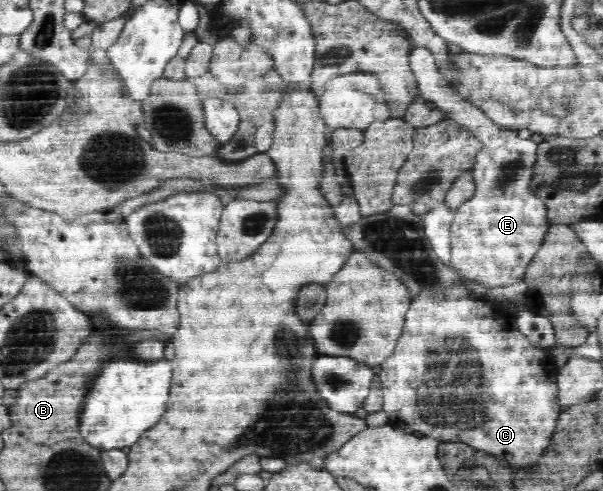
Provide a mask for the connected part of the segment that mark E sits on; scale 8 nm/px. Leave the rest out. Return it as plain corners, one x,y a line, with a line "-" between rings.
415,46
410,54
413,75
420,90
420,98
439,107
480,141
483,148
476,154
472,170
475,194
459,208
455,208
450,228
451,248
449,266
463,279
499,288
523,281
526,268
537,254
550,222
548,210
539,196
531,191
533,167
538,145
531,139
519,138
518,132
495,124
479,107
466,102
446,83
432,52

